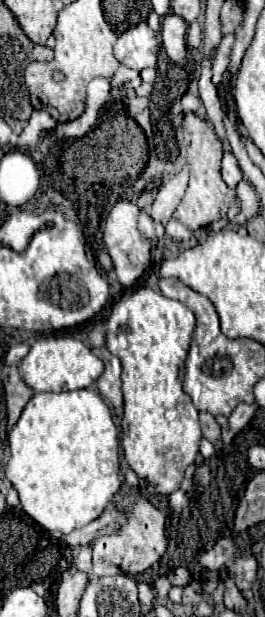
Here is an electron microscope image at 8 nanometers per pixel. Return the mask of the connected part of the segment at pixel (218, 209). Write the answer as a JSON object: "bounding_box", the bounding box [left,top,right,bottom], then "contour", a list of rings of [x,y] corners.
{"bounding_box":[173,113,235,229],"contour":[[[187,113],[183,119],[183,135],[185,135],[185,141],[189,141],[187,161],[191,165],[191,177],[189,177],[189,187],[185,191],[185,197],[175,209],[173,217],[189,229],[201,229],[227,215],[227,209],[235,197],[235,191],[229,191],[229,187],[225,187],[225,181],[221,179],[223,149],[213,127],[203,117],[195,113]]]}

